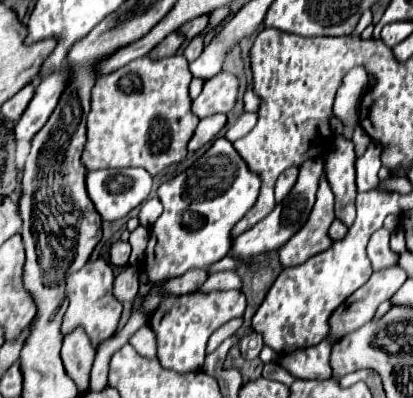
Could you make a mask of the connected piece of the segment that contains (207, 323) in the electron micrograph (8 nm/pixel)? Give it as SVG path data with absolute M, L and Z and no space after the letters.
M226 290L226 292L194 292L184 296L168 296L160 302L160 306L150 316L150 328L156 332L158 338L158 360L164 368L176 372L190 372L200 370L204 364L204 350L210 334L226 324L232 318L242 316L246 310L246 296L240 290Z

